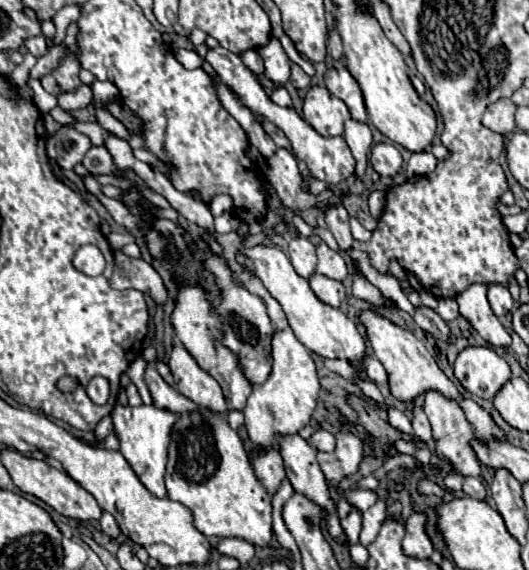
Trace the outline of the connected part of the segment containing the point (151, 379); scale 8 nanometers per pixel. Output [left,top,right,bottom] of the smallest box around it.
[145,365,199,415]

